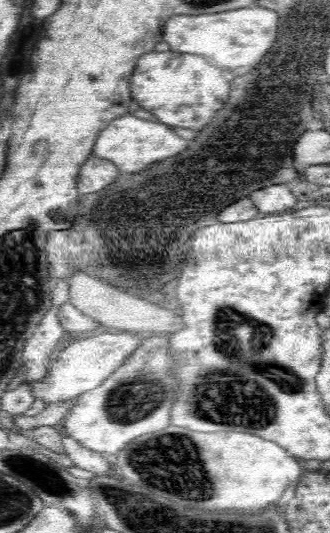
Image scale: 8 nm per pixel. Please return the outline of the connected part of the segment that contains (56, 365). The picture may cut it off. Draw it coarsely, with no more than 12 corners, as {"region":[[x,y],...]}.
{"region":[[104,330],[53,353],[47,379],[25,381],[45,405],[77,401],[141,345]]}

